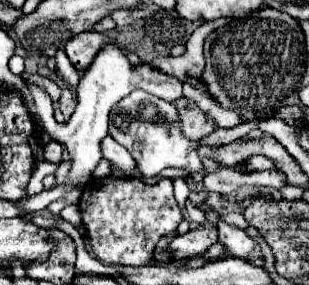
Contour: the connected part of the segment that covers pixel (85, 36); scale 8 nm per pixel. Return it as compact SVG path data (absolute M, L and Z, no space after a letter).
M83 31L65 43L65 53L69 55L69 59L77 67L77 71L83 73L107 41L113 41L113 39L109 39L109 35L103 35L97 31Z

